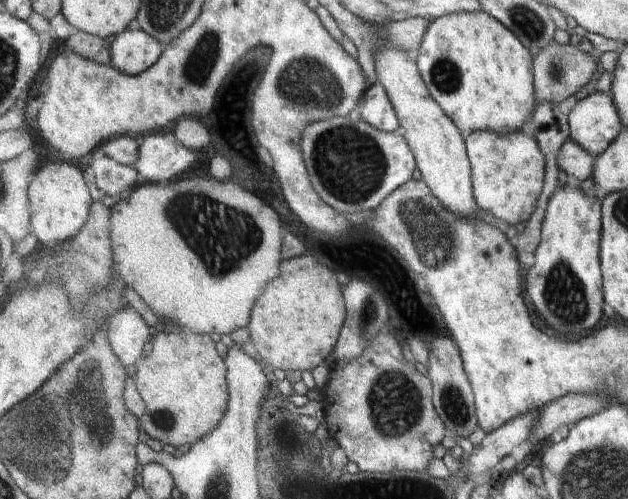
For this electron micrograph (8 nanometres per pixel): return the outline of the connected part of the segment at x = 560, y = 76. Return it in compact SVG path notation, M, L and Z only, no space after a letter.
M555 40L536 53L535 58L535 94L536 102L556 102L559 104L573 96L590 82L596 72L595 54L588 54L576 48L572 43L558 44Z

